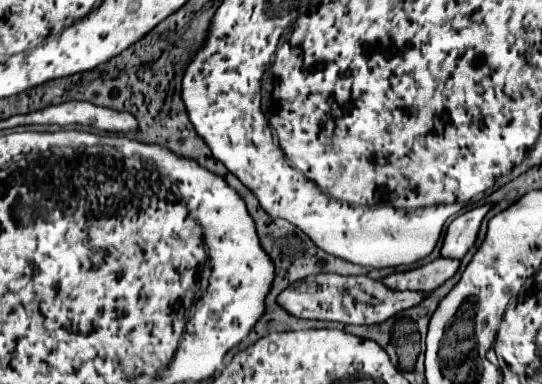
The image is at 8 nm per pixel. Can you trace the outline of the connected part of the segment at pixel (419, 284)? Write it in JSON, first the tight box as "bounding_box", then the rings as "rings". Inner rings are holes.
{"bounding_box":[380,257,460,291],"rings":[[[438,257],[426,265],[420,265],[408,271],[390,273],[382,277],[380,281],[388,285],[388,289],[394,289],[394,291],[406,291],[406,289],[408,291],[432,291],[440,287],[446,279],[450,279],[458,271],[458,265],[460,261]]]}

